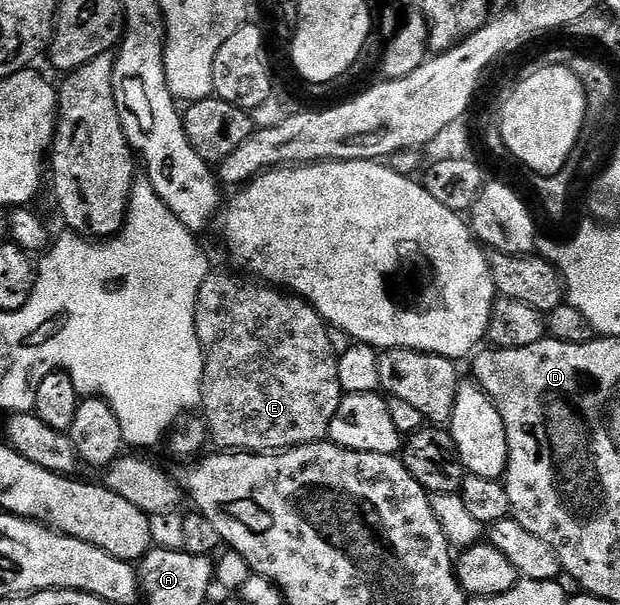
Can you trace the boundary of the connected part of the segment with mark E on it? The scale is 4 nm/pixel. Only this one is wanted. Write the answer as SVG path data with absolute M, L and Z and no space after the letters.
M208 273L197 296L195 327L203 349L201 411L210 441L216 442L223 452L252 454L322 442L330 435L331 421L345 397L339 379L339 355L331 343L329 323L298 294L242 277Z

